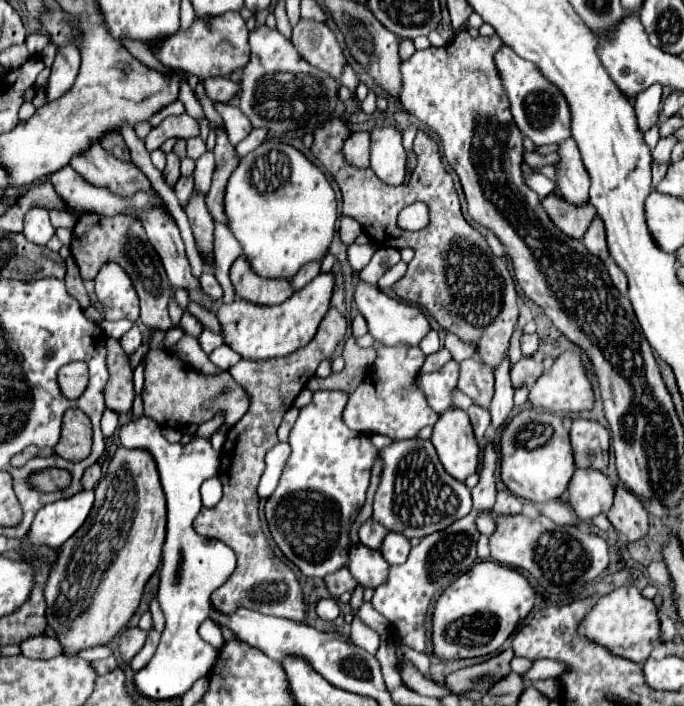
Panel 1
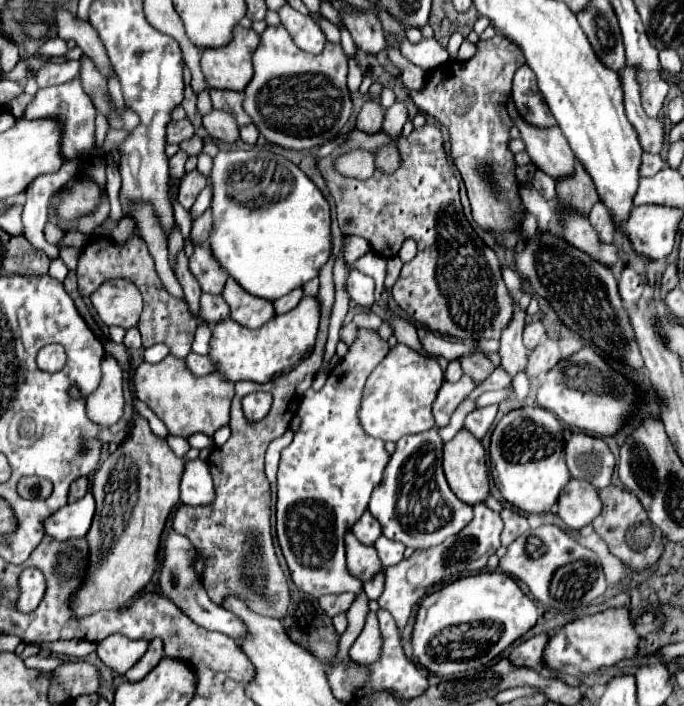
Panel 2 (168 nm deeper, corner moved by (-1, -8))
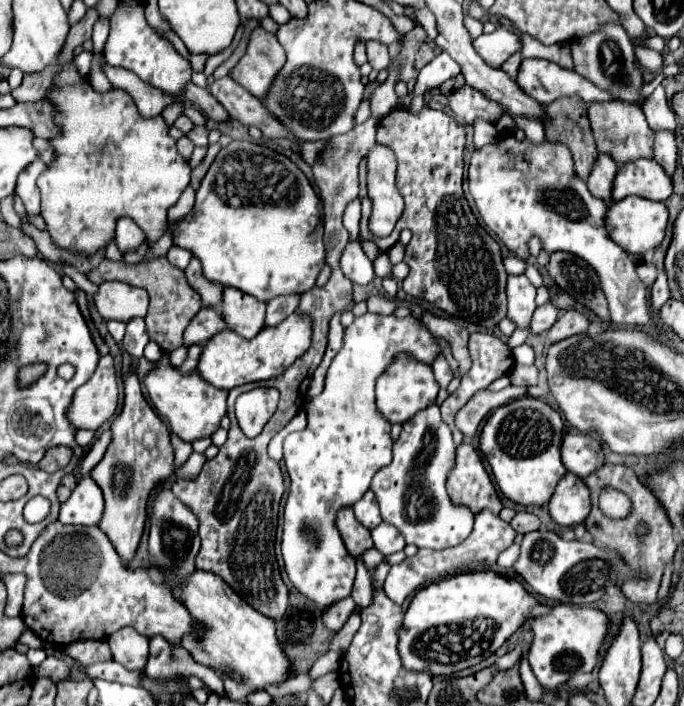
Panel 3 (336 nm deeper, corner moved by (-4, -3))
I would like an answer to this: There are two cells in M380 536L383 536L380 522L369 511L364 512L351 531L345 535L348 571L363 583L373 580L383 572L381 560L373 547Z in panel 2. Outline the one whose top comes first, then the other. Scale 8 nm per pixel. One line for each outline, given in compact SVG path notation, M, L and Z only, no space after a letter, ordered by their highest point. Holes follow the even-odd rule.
M369 511L364 512L364 515L360 517L357 523L351 529L352 534L359 540L364 546L373 547L376 540L383 536L380 522L370 514Z
M352 531L345 535L345 547L348 571L355 579L366 583L383 572L377 550L374 547L364 546L355 538Z

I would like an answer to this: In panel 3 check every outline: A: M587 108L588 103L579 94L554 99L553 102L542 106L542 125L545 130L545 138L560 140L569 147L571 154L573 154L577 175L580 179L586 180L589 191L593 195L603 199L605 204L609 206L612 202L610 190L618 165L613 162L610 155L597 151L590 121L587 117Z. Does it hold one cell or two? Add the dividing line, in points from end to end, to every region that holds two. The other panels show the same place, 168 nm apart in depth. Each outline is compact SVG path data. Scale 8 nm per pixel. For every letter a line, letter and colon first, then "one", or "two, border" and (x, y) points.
A: two, border (598, 152), (593, 159), (587, 179)

